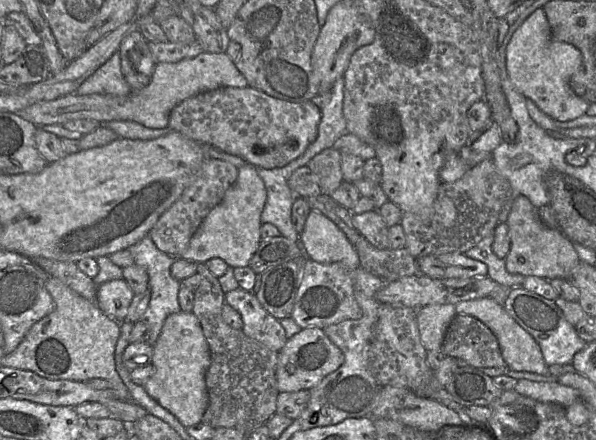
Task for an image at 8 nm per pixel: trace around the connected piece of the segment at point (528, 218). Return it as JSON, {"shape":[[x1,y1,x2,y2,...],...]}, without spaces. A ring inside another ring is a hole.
{"shape":[[524,195,518,196,510,210,507,226,511,246,506,256,506,270,511,274,538,276,546,280,555,278,568,279,571,272,580,263,573,243,560,229,551,229,540,220,537,208]]}

